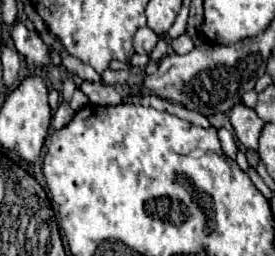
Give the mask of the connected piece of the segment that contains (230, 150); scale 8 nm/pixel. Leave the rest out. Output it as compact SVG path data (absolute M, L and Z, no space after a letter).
M220 128L220 130L218 130L218 136L220 136L220 142L222 142L222 150L224 150L224 154L230 156L230 158L234 158L234 156L236 156L236 150L238 150L234 136L232 136L226 128Z

